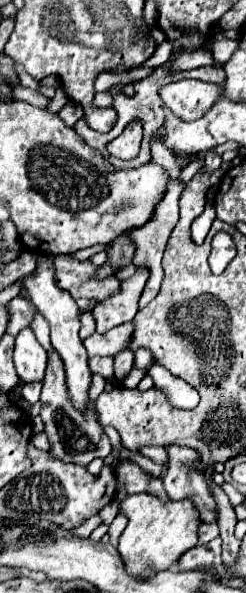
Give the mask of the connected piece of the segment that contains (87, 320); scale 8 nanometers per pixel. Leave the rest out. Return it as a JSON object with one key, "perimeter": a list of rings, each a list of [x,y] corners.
{"perimeter":[[[84,313],[84,315],[82,315],[82,327],[80,327],[80,339],[86,339],[86,337],[92,335],[94,331],[96,331],[96,325],[94,325],[92,313]]]}

